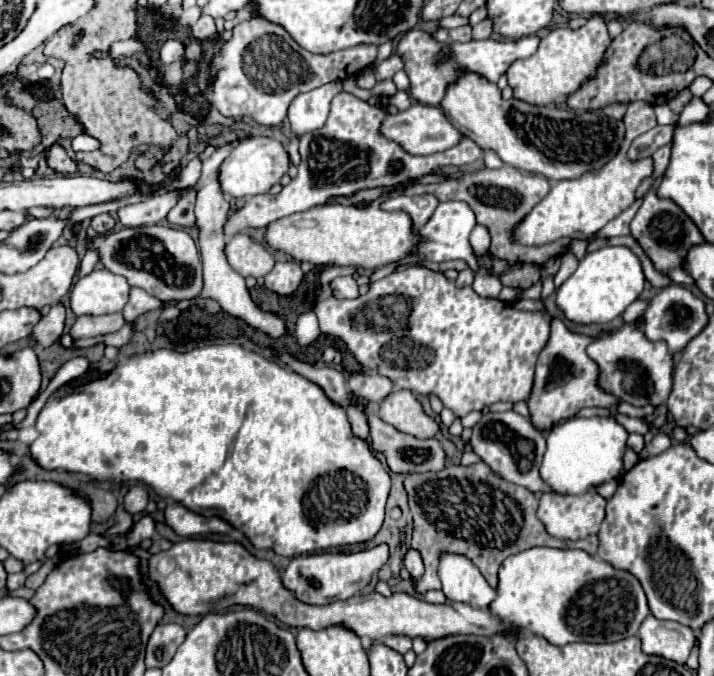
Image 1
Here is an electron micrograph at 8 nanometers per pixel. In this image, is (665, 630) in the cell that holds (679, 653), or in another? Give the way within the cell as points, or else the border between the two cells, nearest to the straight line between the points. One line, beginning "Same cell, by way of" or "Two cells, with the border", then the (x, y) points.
Same cell, by way of (672, 642)

